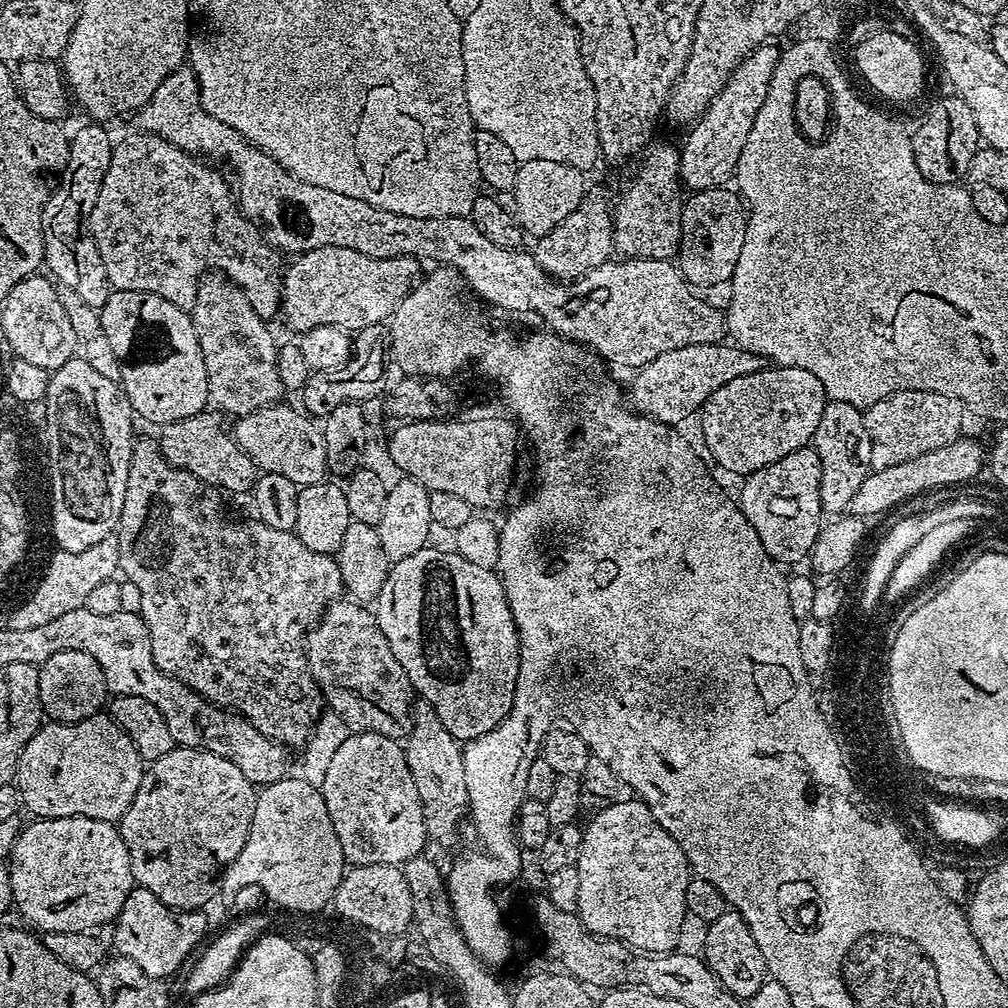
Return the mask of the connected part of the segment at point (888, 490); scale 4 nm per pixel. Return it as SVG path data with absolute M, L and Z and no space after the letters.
M961 438L942 446L938 450L930 450L926 454L918 454L918 458L910 458L910 462L898 462L898 466L886 466L886 470L871 471L858 494L850 500L848 512L863 518L880 516L883 512L891 513L900 504L916 495L932 492L940 488L952 488L956 484L964 484L972 480L986 468L986 448L976 440Z

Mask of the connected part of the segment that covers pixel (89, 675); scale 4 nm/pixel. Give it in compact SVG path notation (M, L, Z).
M62 650L62 654L54 654L54 658L39 665L39 670L40 707L49 721L77 724L80 720L97 715L109 699L102 666L98 666L90 654L82 654L82 650Z

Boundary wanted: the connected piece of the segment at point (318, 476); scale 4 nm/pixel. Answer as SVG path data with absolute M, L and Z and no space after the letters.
M277 402L267 408L241 416L235 421L234 435L240 449L264 472L282 474L298 486L319 484L329 475L326 442L321 425L299 407Z

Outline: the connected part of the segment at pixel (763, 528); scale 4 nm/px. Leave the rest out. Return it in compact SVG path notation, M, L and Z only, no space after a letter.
M805 446L794 450L794 454L786 454L786 458L778 458L778 462L770 462L770 466L762 466L762 470L754 470L743 477L744 485L740 488L738 503L742 514L754 526L766 554L781 566L800 564L812 555L812 547L822 527L822 509L820 507L820 487L822 486L822 462L818 462L815 448Z

